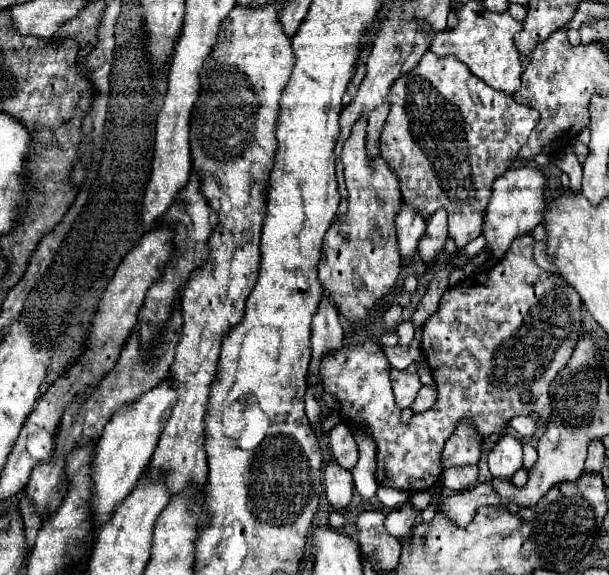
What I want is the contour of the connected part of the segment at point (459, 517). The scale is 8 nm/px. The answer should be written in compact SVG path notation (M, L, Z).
M491 481L479 483L477 487L471 487L463 493L451 495L451 497L443 495L439 499L437 489L431 489L431 495L433 495L431 505L435 505L437 511L447 511L447 515L451 519L455 519L455 523L459 523L459 525L467 525L481 505L497 505L499 503L499 495L495 493Z

